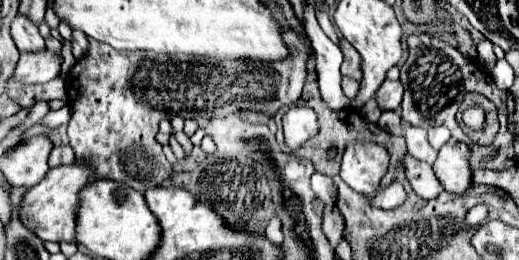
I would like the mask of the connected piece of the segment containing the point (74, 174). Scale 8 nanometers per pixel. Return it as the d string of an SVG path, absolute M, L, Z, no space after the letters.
M77 164L71 166L59 166L45 174L45 178L29 188L19 204L19 216L21 224L29 228L35 236L39 236L43 242L73 242L75 232L75 218L77 218L77 206L79 206L79 190L93 180L93 174L87 168L81 168Z

